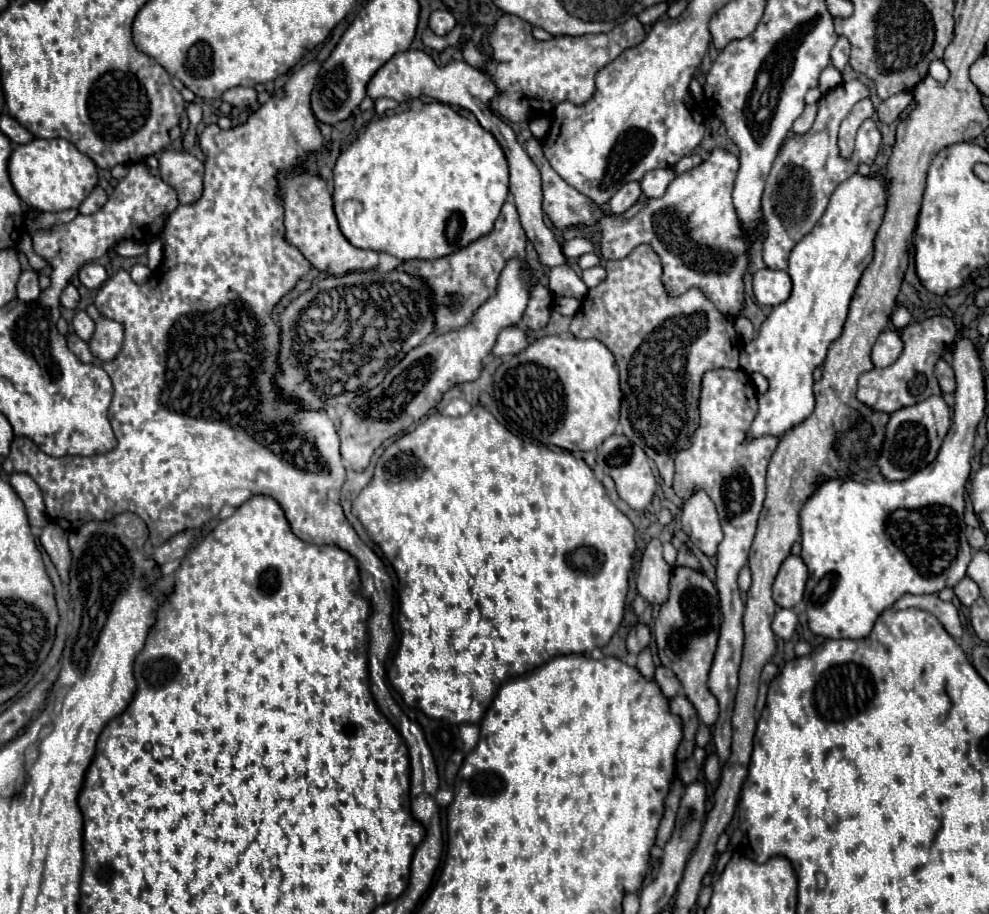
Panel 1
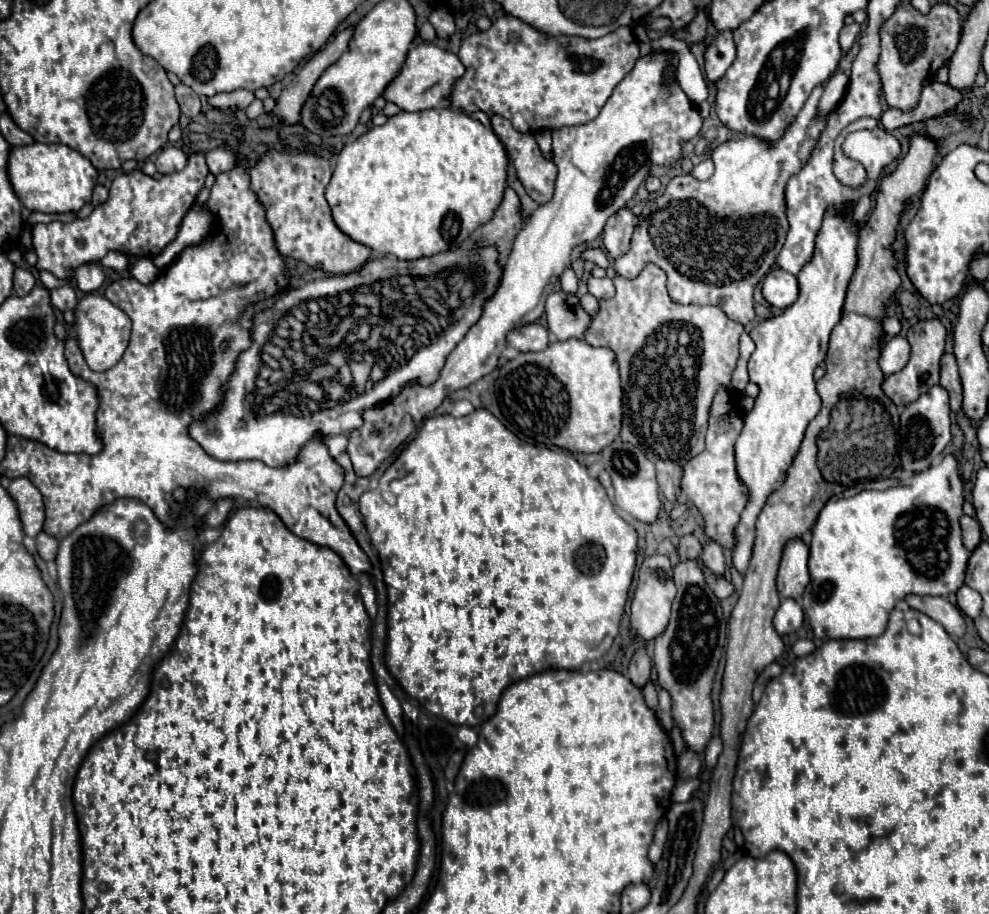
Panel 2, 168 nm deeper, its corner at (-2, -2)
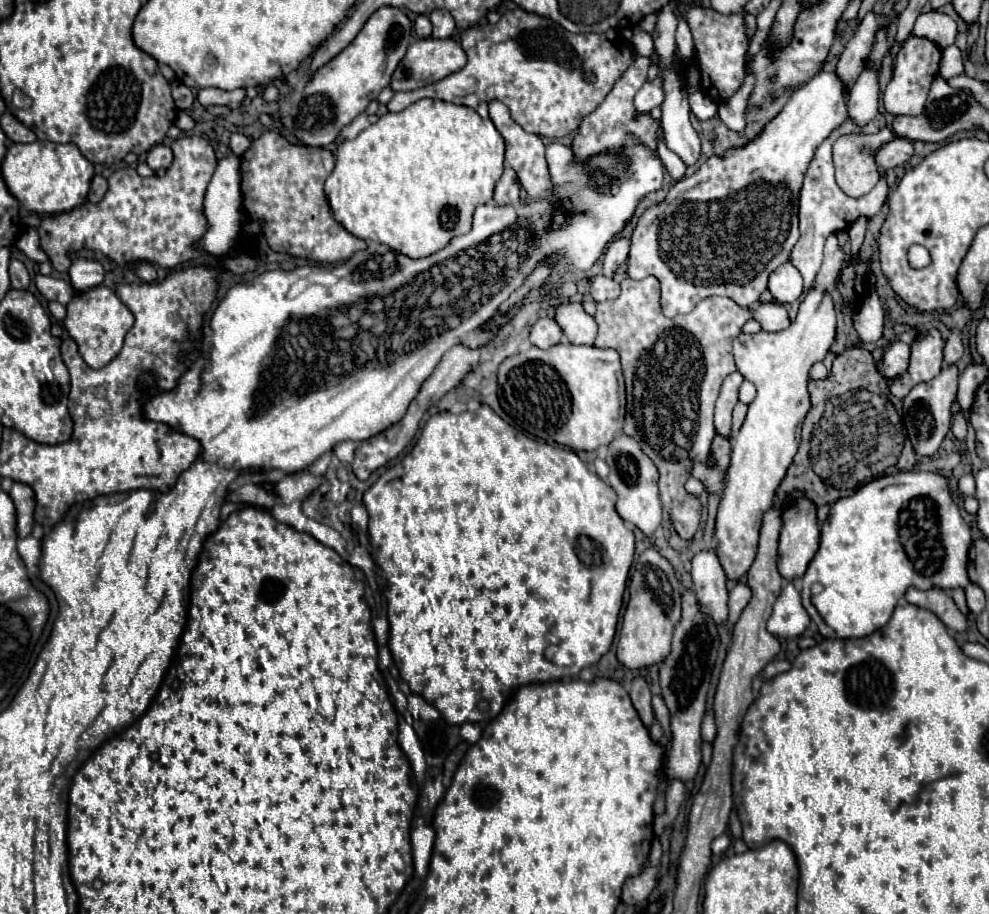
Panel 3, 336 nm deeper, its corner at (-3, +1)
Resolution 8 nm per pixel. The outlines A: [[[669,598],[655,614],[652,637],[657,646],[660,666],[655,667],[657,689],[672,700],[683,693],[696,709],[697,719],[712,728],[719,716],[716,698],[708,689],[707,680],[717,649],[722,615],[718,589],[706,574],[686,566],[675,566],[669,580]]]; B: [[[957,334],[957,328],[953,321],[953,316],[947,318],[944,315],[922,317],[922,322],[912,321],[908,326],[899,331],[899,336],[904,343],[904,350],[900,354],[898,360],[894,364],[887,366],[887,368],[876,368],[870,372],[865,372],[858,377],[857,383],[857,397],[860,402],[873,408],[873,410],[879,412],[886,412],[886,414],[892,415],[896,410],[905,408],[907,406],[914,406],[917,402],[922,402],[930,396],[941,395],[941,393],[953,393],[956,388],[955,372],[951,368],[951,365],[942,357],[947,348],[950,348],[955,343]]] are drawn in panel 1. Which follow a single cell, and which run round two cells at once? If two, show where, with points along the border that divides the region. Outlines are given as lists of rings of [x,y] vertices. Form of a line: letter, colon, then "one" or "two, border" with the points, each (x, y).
A: two, border (660, 665), (669, 669), (675, 676), (680, 684), (681, 692)
B: two, border (941, 356), (934, 365), (934, 375), (941, 392)

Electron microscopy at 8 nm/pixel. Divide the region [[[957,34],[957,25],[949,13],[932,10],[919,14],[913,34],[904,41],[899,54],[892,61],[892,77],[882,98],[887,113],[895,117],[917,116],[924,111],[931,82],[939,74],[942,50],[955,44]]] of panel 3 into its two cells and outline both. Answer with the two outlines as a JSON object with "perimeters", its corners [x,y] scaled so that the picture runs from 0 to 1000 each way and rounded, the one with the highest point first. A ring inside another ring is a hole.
{"perimeters":[[[[949,11],[932,13],[927,19],[923,37],[943,45],[949,54],[965,49],[969,37],[968,27],[960,14]]],[[[921,37],[902,67],[902,84],[892,107],[895,121],[905,128],[930,126],[934,121],[941,90],[944,89],[944,83],[949,81],[951,63],[952,54],[949,54],[943,45]]]]}

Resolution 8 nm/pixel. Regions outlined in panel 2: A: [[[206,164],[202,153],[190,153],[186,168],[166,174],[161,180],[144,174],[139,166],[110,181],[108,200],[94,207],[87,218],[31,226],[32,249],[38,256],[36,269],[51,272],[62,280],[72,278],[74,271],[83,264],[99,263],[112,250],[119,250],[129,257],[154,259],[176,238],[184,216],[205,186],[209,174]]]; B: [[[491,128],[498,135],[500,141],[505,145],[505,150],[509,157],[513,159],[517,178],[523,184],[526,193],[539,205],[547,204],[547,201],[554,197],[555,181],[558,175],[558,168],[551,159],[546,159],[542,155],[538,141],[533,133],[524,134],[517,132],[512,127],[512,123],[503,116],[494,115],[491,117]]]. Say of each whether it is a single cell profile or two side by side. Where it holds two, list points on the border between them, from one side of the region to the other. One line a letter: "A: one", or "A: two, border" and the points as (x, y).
A: one
B: one

